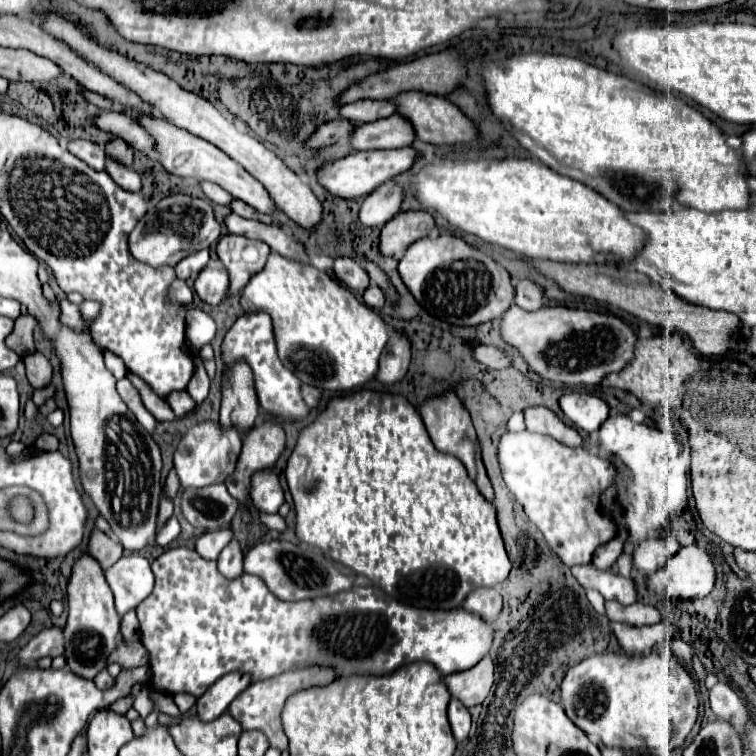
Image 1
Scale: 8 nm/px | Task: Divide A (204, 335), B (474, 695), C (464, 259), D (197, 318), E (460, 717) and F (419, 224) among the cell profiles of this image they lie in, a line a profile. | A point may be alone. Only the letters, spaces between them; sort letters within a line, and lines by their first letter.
A D
B
C
E
F

